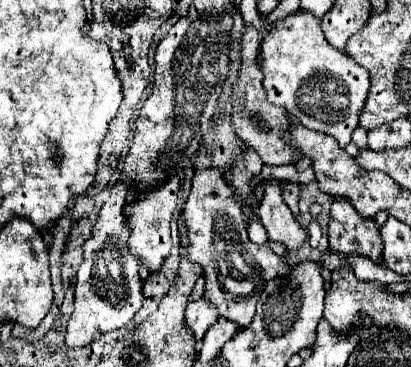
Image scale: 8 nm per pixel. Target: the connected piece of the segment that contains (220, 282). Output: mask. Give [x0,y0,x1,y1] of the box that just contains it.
[183,167,289,329]

